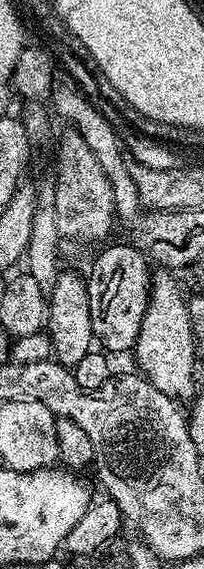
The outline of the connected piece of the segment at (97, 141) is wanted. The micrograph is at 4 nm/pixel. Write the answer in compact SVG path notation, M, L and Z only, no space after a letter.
M65 86L60 92L54 91L51 96L52 111L55 111L82 135L90 151L97 156L101 163L101 168L105 169L106 176L109 177L110 186L113 188L115 213L120 221L134 221L141 212L141 203L137 196L137 186L133 183L133 178L129 176L129 164L123 160L123 150L119 138L112 124L81 94Z

